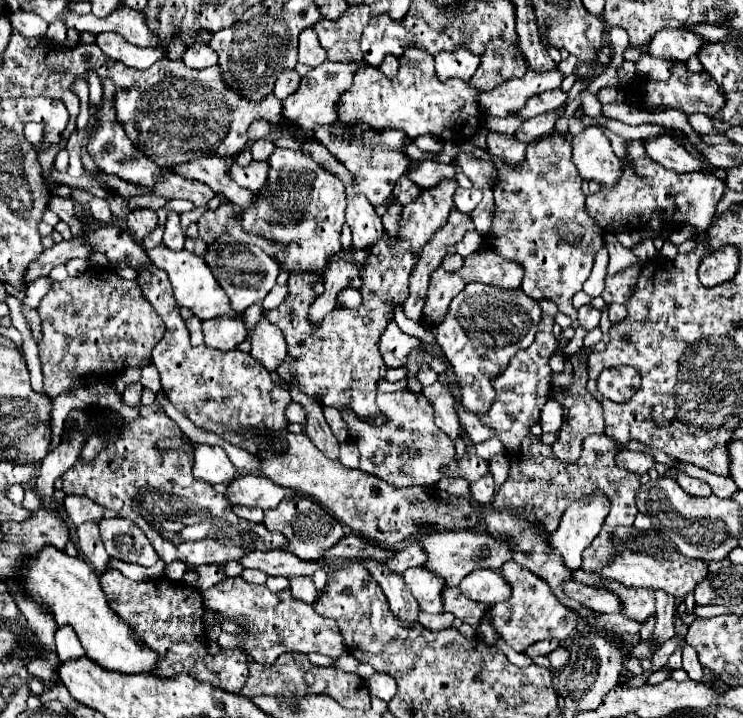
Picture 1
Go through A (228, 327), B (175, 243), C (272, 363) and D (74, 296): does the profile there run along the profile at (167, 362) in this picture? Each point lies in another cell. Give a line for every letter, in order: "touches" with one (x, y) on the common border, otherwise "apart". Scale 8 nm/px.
A: touches (219, 348)
B: apart
C: touches (259, 362)
D: touches (156, 314)

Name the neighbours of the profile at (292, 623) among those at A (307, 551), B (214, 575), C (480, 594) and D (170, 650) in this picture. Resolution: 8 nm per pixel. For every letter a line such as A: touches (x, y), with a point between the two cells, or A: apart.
A: apart
B: touches (214, 585)
C: apart
D: touches (245, 653)

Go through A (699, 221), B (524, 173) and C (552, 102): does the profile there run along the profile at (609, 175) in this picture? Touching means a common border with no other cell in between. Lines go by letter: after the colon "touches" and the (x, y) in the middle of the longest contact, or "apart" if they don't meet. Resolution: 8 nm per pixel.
A: touches (617, 180)
B: touches (574, 162)
C: apart

